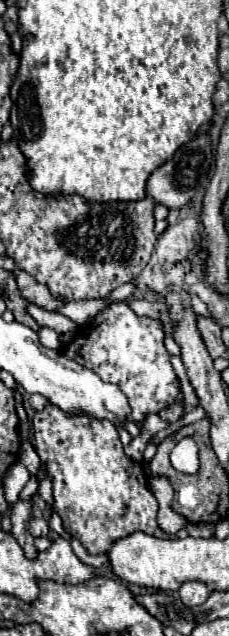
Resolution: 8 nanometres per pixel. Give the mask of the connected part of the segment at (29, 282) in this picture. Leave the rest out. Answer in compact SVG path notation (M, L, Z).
M16 270L16 282L18 282L22 298L32 302L32 304L38 304L38 306L42 306L46 310L60 310L66 304L64 298L50 294L46 284L38 282L32 274L28 274L24 270Z

